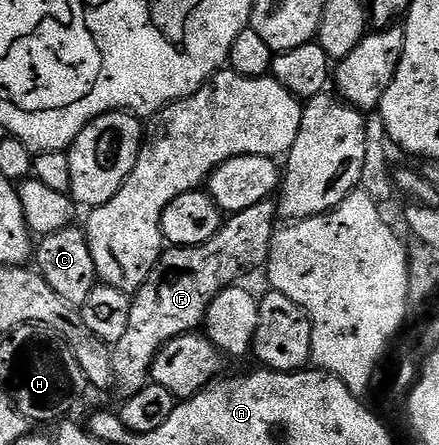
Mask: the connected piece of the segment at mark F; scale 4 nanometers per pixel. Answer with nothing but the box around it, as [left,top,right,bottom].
[110,198,278,393]

